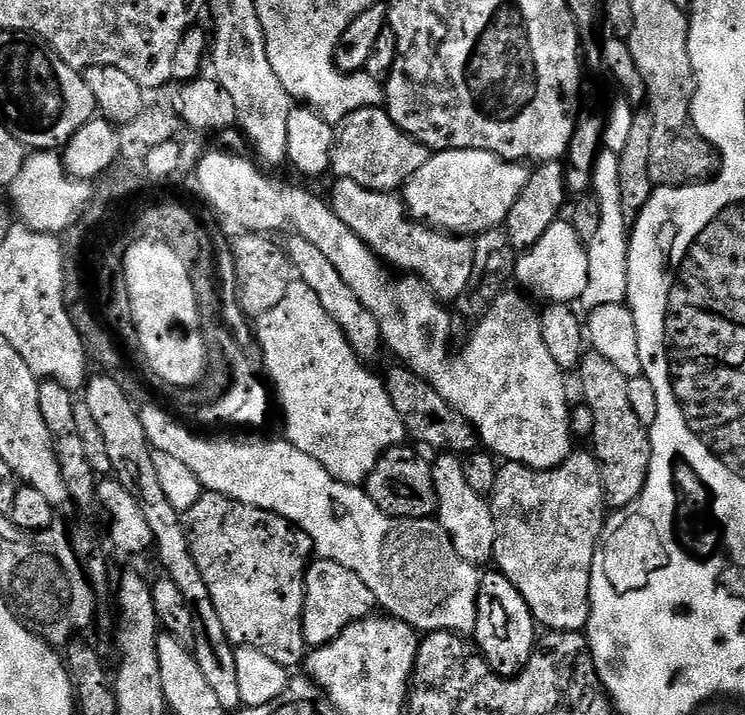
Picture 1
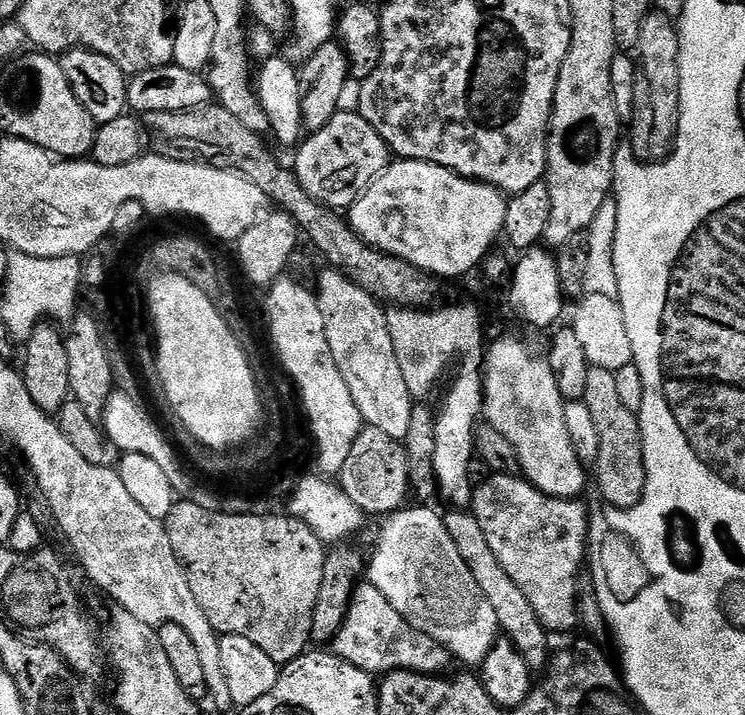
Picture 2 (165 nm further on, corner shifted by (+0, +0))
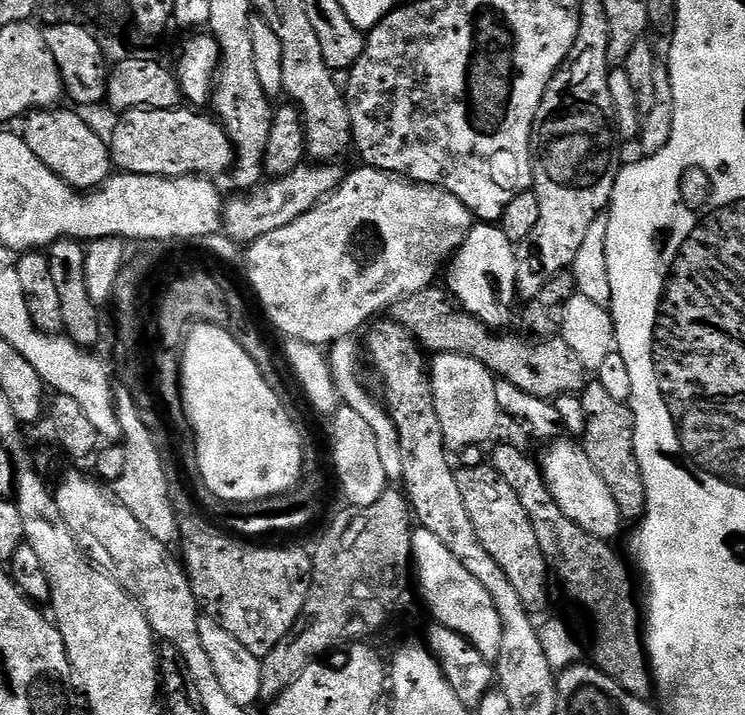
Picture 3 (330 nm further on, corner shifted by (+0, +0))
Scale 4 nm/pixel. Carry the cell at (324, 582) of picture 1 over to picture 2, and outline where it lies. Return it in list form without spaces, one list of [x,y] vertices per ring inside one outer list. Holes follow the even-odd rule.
[[[357,583],[348,603],[346,616],[336,636],[330,641],[330,651],[338,658],[358,666],[369,674],[390,672],[421,672],[427,676],[449,671],[450,654],[430,634],[422,634],[386,602],[386,594],[378,586]]]

